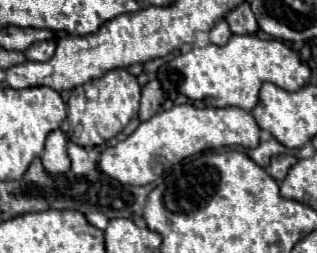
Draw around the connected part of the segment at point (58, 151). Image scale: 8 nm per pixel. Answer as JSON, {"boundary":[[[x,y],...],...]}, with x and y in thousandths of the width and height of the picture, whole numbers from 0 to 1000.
{"boundary":[[[170,510],[145,542],[132,652],[151,684],[208,684],[221,668],[221,628],[208,605],[208,534],[196,510]]]}

